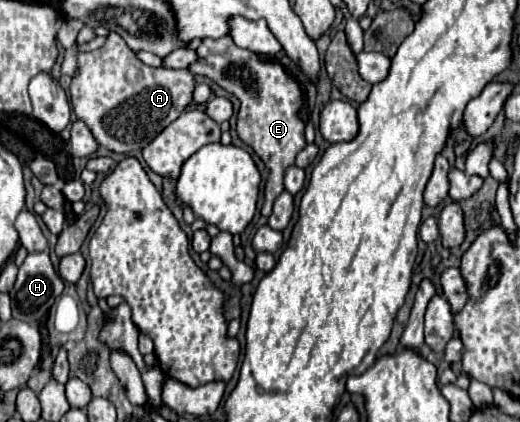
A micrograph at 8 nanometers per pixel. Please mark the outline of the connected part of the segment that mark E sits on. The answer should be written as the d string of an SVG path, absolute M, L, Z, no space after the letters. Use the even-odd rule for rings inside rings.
M223 36L217 40L205 38L199 46L199 60L191 64L189 70L195 74L209 76L221 88L241 100L241 110L237 116L237 134L247 146L255 150L255 154L271 170L265 186L265 202L261 208L261 214L269 218L275 198L285 190L285 170L295 164L297 152L307 146L303 134L305 124L299 118L299 112L305 106L305 94L299 82L291 74L287 74L279 62L263 62L255 52L239 48L231 36Z

